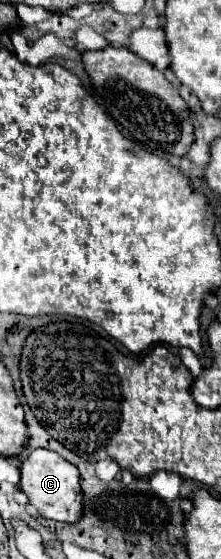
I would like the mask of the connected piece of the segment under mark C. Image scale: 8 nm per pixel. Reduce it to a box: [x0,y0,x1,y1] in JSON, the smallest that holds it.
[19,448,83,524]

